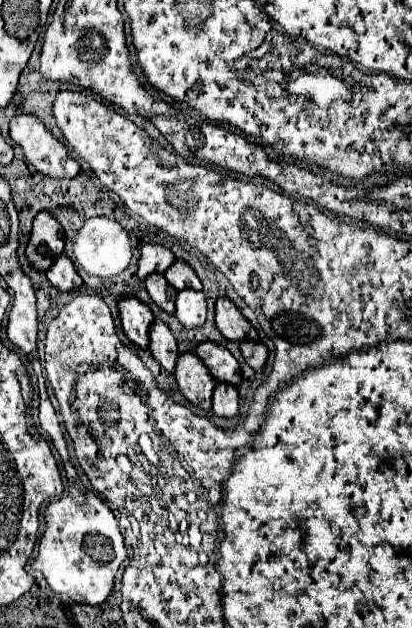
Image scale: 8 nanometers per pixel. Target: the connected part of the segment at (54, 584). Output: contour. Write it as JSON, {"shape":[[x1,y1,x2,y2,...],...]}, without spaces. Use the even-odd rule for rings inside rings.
{"shape":[[38,359,32,361,35,374,38,375,39,388,39,422,41,428,49,434,53,440,53,446,57,448,67,476,67,494,63,494,57,500,51,500,45,510,45,522,47,528,41,536,39,554,33,560,33,570,41,572,51,586,55,594,63,594,71,598,77,604,103,604,109,592,113,590,113,576,117,574,121,562,127,558,123,536,119,530,119,522,111,508,103,504,93,492,89,492,85,486,81,486,77,470,69,462,67,444,57,414,47,395,46,380,41,375,42,369]]}

